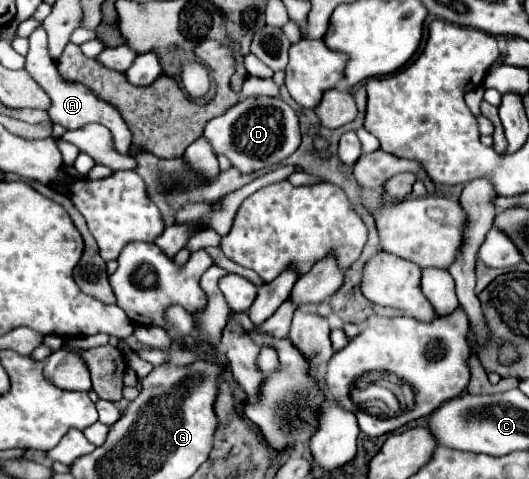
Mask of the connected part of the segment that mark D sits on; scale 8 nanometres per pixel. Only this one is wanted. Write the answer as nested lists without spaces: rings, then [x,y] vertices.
[[[272,96],[242,98],[238,104],[228,108],[222,116],[212,118],[206,124],[204,136],[210,140],[216,154],[228,156],[232,166],[236,166],[244,174],[278,164],[280,160],[288,158],[296,150],[296,144],[300,144],[298,116],[278,96],[276,98],[272,98]]]

